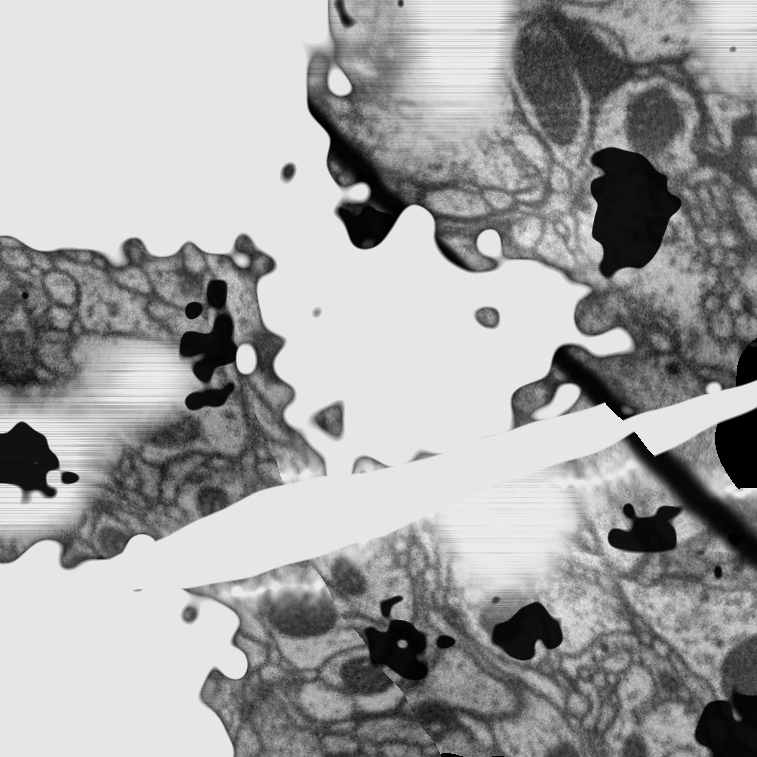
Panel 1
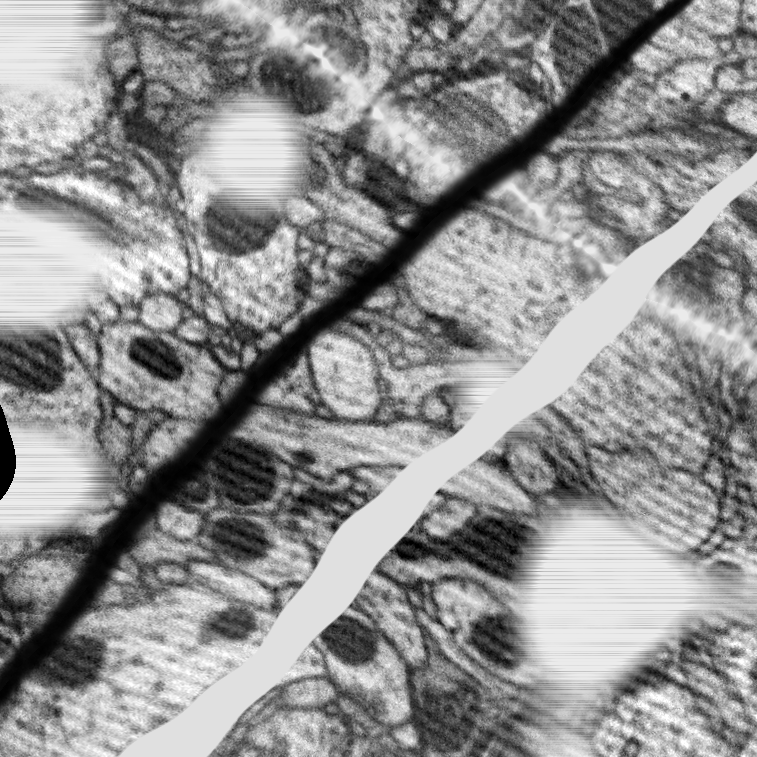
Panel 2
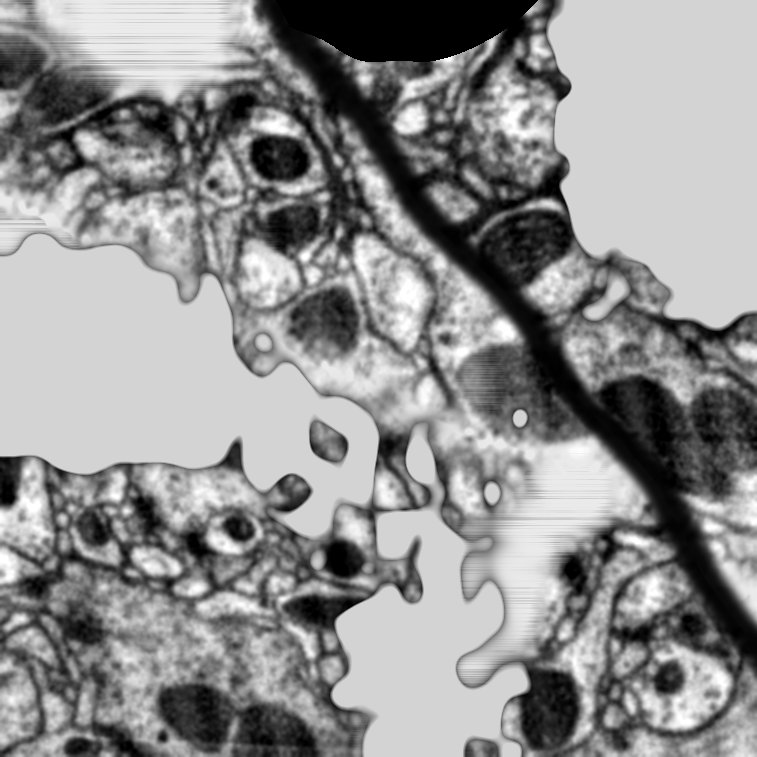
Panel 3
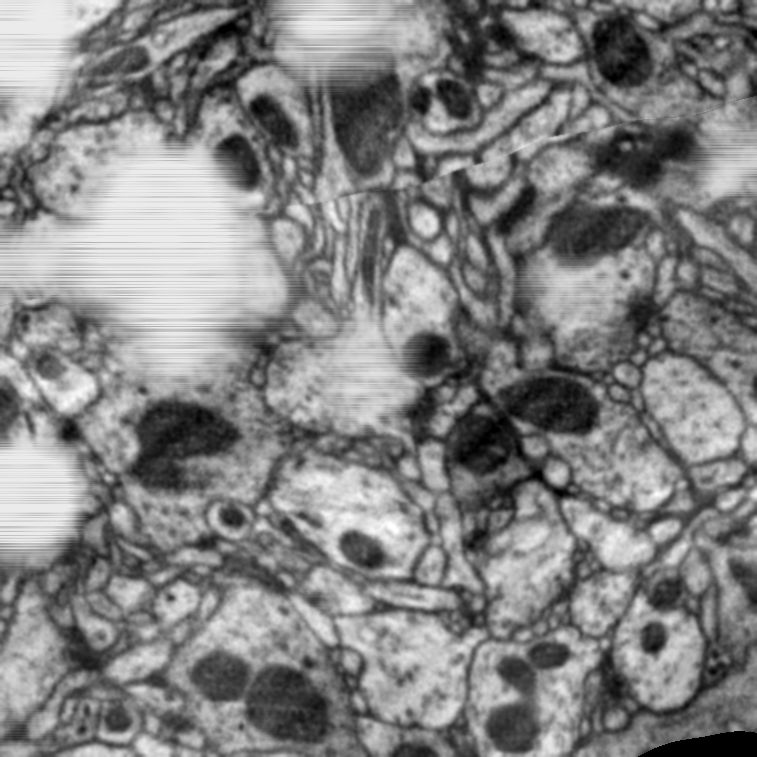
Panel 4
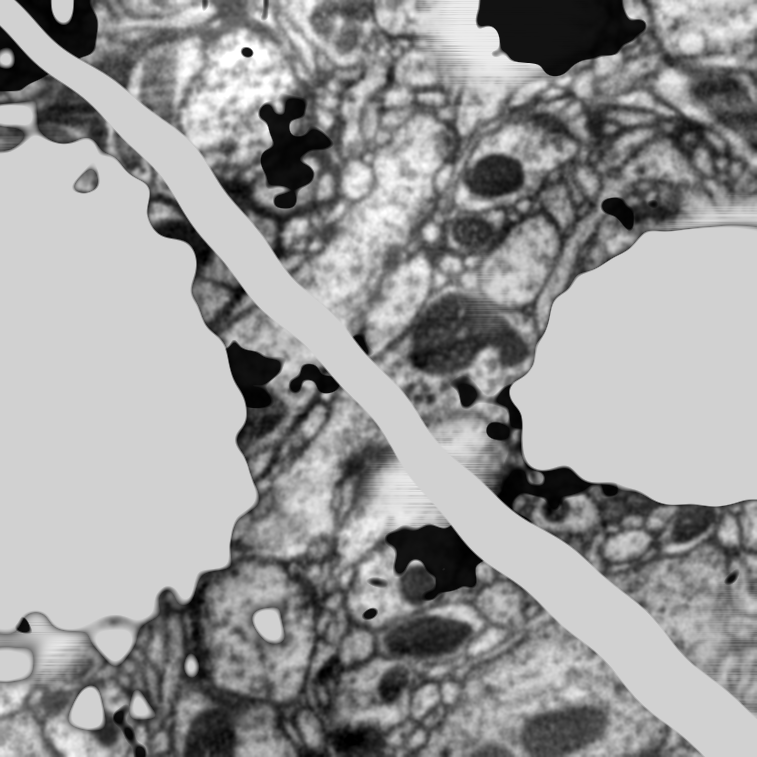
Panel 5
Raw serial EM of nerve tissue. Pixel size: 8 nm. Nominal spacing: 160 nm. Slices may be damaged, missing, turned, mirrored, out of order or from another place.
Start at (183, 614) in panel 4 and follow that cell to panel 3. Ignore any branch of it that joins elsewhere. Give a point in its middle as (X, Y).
(223, 603)

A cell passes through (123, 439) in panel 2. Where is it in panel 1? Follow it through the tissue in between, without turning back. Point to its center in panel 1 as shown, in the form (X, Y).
(53, 344)

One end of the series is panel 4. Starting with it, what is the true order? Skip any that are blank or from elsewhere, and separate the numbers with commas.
4, 3, 5, 1, 2

